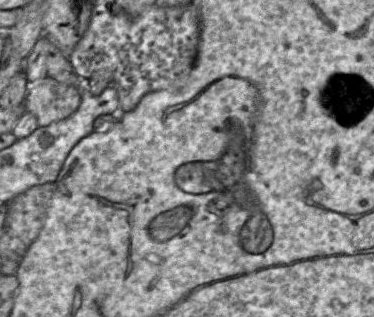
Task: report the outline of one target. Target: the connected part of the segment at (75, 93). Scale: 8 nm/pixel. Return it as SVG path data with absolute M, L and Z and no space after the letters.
M46 76L29 85L24 108L36 116L39 127L48 126L68 118L79 108L82 89Z

